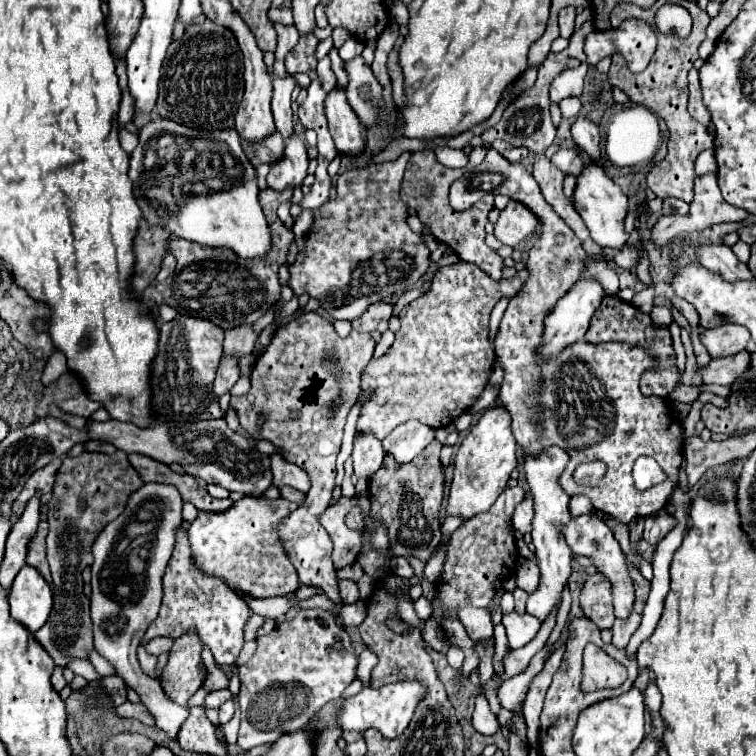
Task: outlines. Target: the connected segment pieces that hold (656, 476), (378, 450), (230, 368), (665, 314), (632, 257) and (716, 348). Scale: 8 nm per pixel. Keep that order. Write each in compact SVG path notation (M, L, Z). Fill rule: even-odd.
M643 455L643 457L639 457L635 461L635 465L633 465L633 481L635 481L637 489L645 491L645 489L649 489L649 487L653 487L653 485L657 485L657 483L661 483L665 479L669 479L669 477L663 473L663 469L657 465L657 461L653 457Z
M357 433L353 445L353 475L357 479L369 479L385 457L381 441L373 437L373 433Z
M225 357L225 359L219 363L217 377L215 377L215 383L213 383L213 393L215 393L215 397L225 395L225 393L235 385L237 379L239 379L237 361L235 361L233 357Z
M655 305L649 313L649 317L653 317L653 325L657 327L669 327L673 323L673 313L669 307L663 305Z
M627 243L621 249L603 249L603 257L613 259L619 267L631 269L639 261L639 249L635 245L631 245L631 243Z
M733 323L719 325L717 329L707 329L701 335L701 341L711 357L735 355L749 343L749 331L745 327L733 327Z

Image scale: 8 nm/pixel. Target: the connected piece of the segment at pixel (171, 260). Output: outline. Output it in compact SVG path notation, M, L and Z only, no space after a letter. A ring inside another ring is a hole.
M167 253L165 257L163 257L163 265L161 265L161 271L157 273L157 281L165 281L171 273L173 273L173 269L175 269L175 257L171 255L171 253Z

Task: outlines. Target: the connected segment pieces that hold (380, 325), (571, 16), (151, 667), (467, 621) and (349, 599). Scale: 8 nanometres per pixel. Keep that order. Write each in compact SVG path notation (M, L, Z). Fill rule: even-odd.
M373 303L369 305L369 309L351 321L351 327L355 331L387 331L389 327L389 319L391 319L391 311L393 307L389 303Z
M563 7L559 11L559 29L561 29L561 37L569 39L573 33L573 25L575 25L575 7Z
M139 647L137 657L139 657L139 663L141 663L141 669L143 669L147 675L155 677L155 671L157 671L157 657L149 655L143 647Z
M469 605L459 607L459 621L465 625L465 629L473 641L493 635L491 611L487 607L483 607L483 609L475 609Z
M339 581L339 591L341 591L341 599L345 603L355 603L359 599L359 589L357 589L357 583L355 581Z

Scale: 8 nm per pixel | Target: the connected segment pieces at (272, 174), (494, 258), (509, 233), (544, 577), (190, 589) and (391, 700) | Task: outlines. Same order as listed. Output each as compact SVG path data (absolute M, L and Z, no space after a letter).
M293 135L285 141L285 145L285 161L275 163L267 175L267 183L275 191L285 191L287 187L301 187L303 179L307 177L309 157L303 141L297 135Z
M473 147L473 151L469 153L469 163L461 169L451 169L451 167L441 165L435 159L435 153L431 149L413 153L407 163L403 183L401 183L401 201L405 201L407 207L415 209L417 217L421 219L421 223L425 227L429 227L431 235L439 243L445 243L447 247L451 247L453 253L459 255L459 259L475 263L487 275L491 275L493 279L499 279L501 269L503 269L503 257L495 249L487 247L487 243L485 243L485 225L487 225L487 213L493 209L493 193L487 193L481 201L477 201L475 205L471 205L469 209L465 209L461 213L457 213L449 207L449 185L457 177L461 177L465 171L471 171L473 167L477 167L485 159L485 153L487 153L485 147Z
M509 201L501 211L499 221L495 223L495 237L503 245L517 247L525 237L529 237L537 229L537 217L525 209L519 201Z
M551 445L549 449L543 449L537 455L525 455L525 475L527 475L527 483L535 501L535 517L533 517L533 545L535 545L535 555L539 561L539 569L541 569L541 583L539 589L529 597L527 601L527 613L539 617L541 621L545 621L545 617L549 615L549 611L555 607L563 587L567 585L567 577L572 571L572 551L561 533L563 525L567 525L571 521L571 511L569 511L569 495L561 489L559 485L559 477L563 473L563 469L569 463L569 455L565 453L565 449Z
M179 529L173 557L171 557L165 577L163 577L163 605L161 605L159 617L149 625L149 629L143 637L143 645L149 639L159 637L159 635L177 639L177 637L181 637L181 633L195 629L199 639L205 645L209 645L215 661L219 665L231 665L231 663L235 663L235 659L241 651L241 645L245 643L243 631L245 631L245 625L251 615L253 615L253 611L237 593L233 593L223 581L209 577L201 569L195 567L195 563L191 559L187 533L185 533L185 529Z
M403 681L403 683L393 683L385 685L381 689L373 687L363 687L361 693L347 697L341 707L335 711L335 719L343 731L365 731L369 727L377 729L383 733L387 739L397 739L409 725L417 701L423 697L423 687L417 681Z

